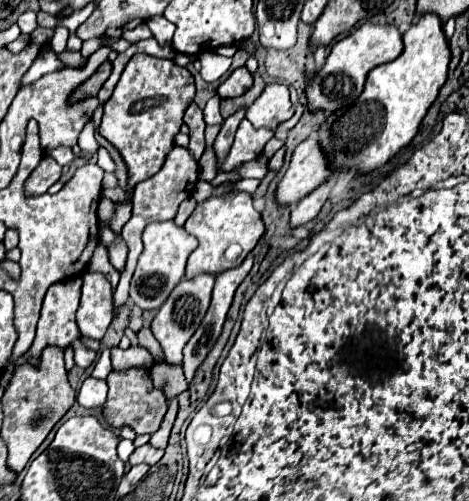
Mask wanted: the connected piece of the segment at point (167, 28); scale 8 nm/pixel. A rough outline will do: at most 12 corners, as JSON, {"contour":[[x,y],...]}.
{"contour":[[166,17],[146,21],[158,43],[170,45],[176,25]]}

